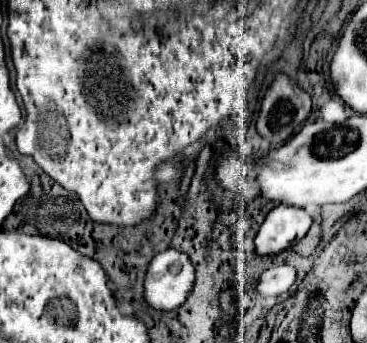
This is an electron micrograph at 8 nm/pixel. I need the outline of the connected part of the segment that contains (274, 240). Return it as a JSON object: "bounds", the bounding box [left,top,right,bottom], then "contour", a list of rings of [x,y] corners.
{"bounds":[255,204,313,254],"contour":[[[279,204],[261,224],[255,238],[255,248],[259,254],[277,254],[297,244],[309,232],[311,224],[313,216],[307,210]]]}

